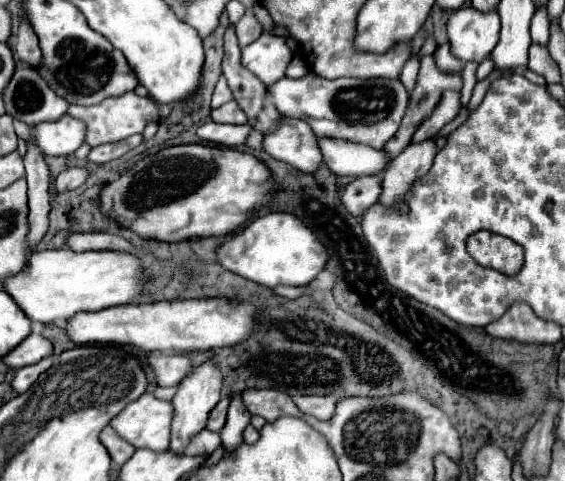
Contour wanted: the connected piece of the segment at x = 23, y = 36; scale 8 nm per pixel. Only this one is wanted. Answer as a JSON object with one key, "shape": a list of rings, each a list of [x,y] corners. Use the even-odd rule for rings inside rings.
{"shape":[[[22,20],[20,28],[18,28],[18,36],[16,36],[16,54],[22,62],[28,62],[32,68],[40,68],[42,66],[42,52],[40,52],[40,46],[38,46],[38,38],[36,34],[32,32],[30,24],[26,20]]]}

